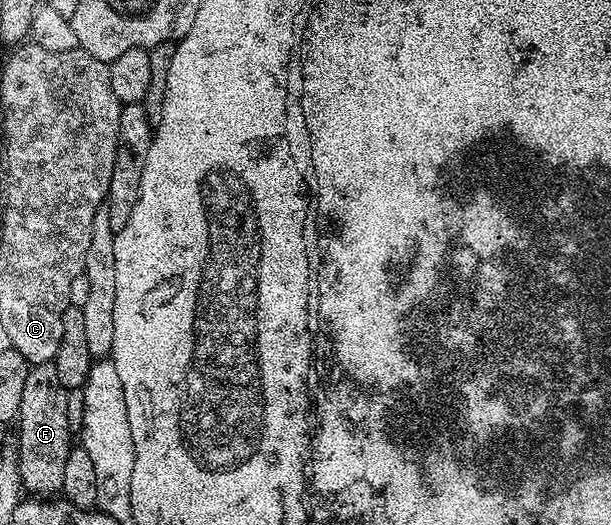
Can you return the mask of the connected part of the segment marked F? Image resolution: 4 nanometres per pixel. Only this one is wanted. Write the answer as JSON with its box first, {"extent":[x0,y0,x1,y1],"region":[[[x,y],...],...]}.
{"extent":[16,362,72,497],"region":[[[41,362],[31,365],[16,419],[17,425],[20,424],[16,453],[23,489],[37,497],[57,495],[63,486],[64,467],[72,449],[67,396],[68,393],[60,384],[53,363]]]}

